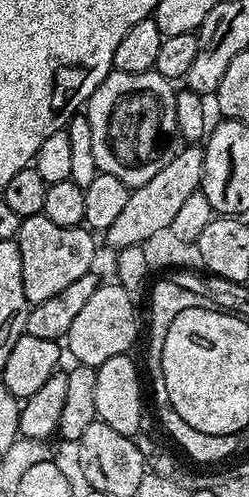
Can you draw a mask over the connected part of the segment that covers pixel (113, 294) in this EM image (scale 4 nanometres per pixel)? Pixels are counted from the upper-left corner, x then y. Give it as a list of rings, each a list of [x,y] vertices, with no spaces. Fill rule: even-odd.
[[[116,281],[102,282],[95,294],[89,298],[86,307],[75,317],[67,336],[67,351],[77,358],[83,367],[99,368],[111,357],[132,352],[137,339],[137,311],[133,308],[134,296]]]

